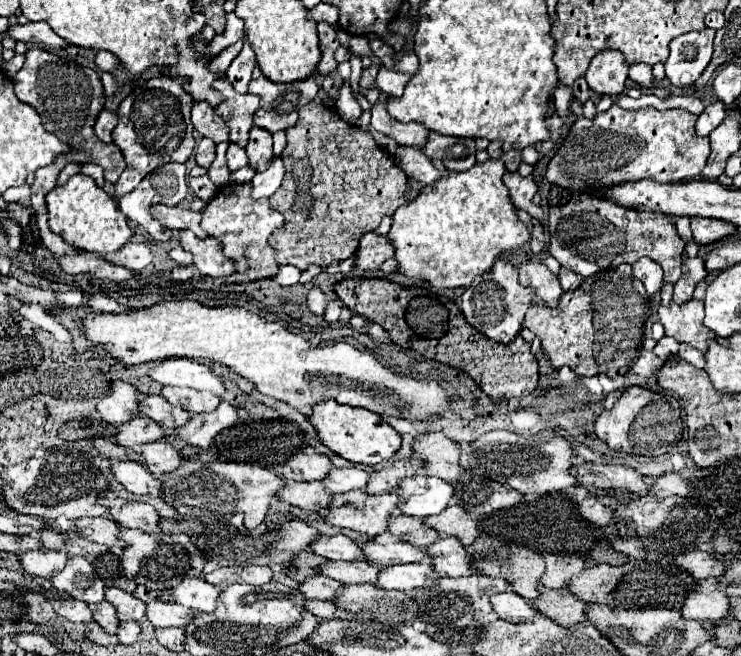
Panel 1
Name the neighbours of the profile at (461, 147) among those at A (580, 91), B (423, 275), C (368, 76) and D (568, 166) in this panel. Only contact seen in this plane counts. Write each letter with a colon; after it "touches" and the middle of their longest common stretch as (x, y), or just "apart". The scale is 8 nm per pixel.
A: apart
B: touches (460, 171)
C: apart
D: apart

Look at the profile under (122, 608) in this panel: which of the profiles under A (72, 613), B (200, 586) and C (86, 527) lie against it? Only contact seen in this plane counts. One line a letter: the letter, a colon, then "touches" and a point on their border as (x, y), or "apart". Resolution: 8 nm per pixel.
A: apart
B: apart
C: apart

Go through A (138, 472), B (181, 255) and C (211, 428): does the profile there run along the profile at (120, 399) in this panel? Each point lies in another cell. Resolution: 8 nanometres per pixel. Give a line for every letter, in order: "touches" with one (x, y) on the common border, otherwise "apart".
A: apart
B: apart
C: apart

